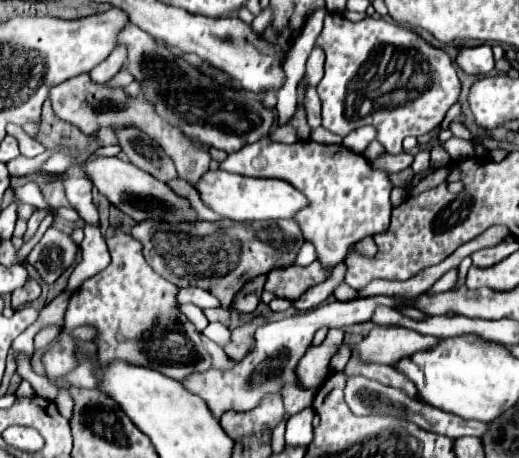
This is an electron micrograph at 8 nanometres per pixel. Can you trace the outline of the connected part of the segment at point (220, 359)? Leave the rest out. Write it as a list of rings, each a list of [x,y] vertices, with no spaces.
[[[115,233],[107,239],[107,247],[111,253],[111,263],[107,265],[107,269],[87,279],[73,293],[65,313],[67,329],[59,335],[59,341],[53,343],[43,355],[45,375],[49,377],[49,381],[57,383],[63,389],[55,399],[55,405],[59,413],[69,421],[73,415],[73,399],[67,391],[69,385],[59,383],[57,377],[67,375],[71,369],[75,369],[75,339],[69,331],[79,325],[95,325],[99,329],[95,345],[101,363],[121,359],[133,365],[161,371],[175,381],[183,381],[183,377],[189,377],[191,373],[203,373],[207,369],[231,369],[231,365],[235,365],[235,361],[227,357],[227,353],[217,343],[201,335],[191,325],[191,321],[181,315],[175,301],[177,287],[159,277],[159,273],[155,273],[147,265],[141,253],[141,243],[137,239],[127,233]]]

